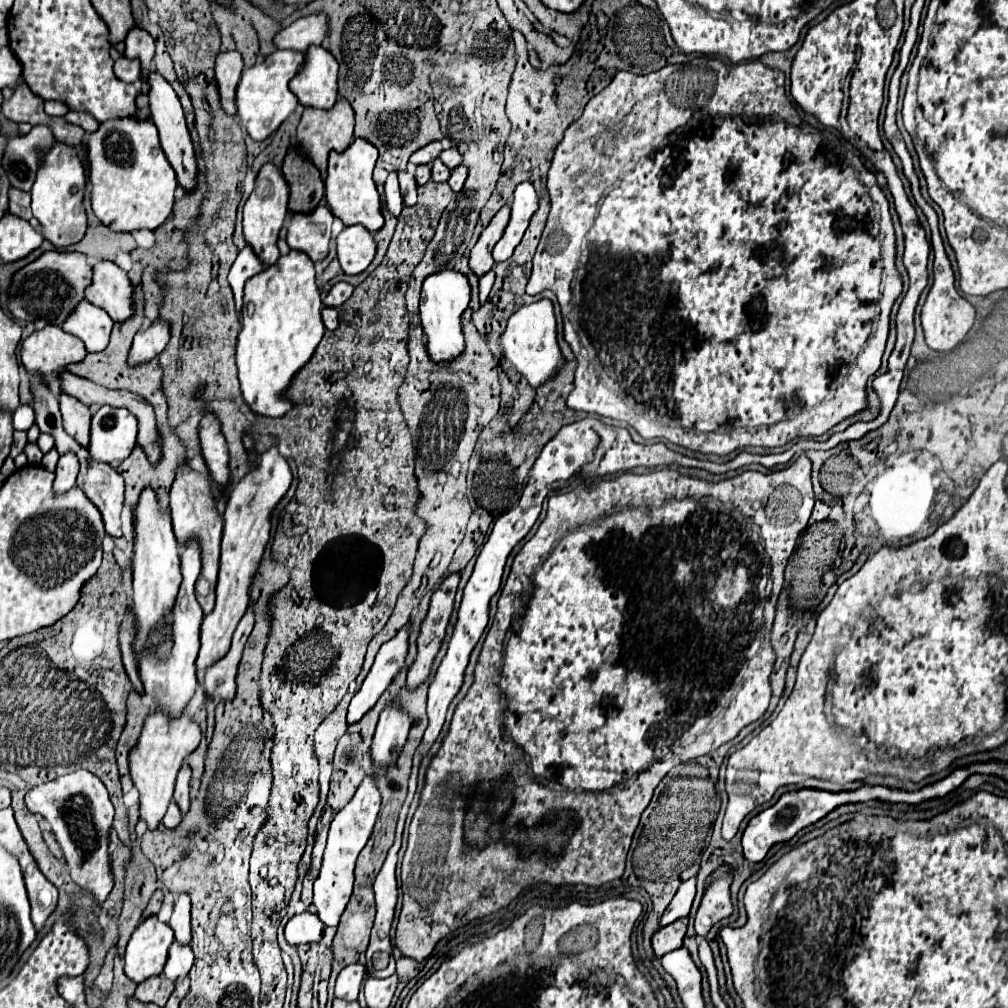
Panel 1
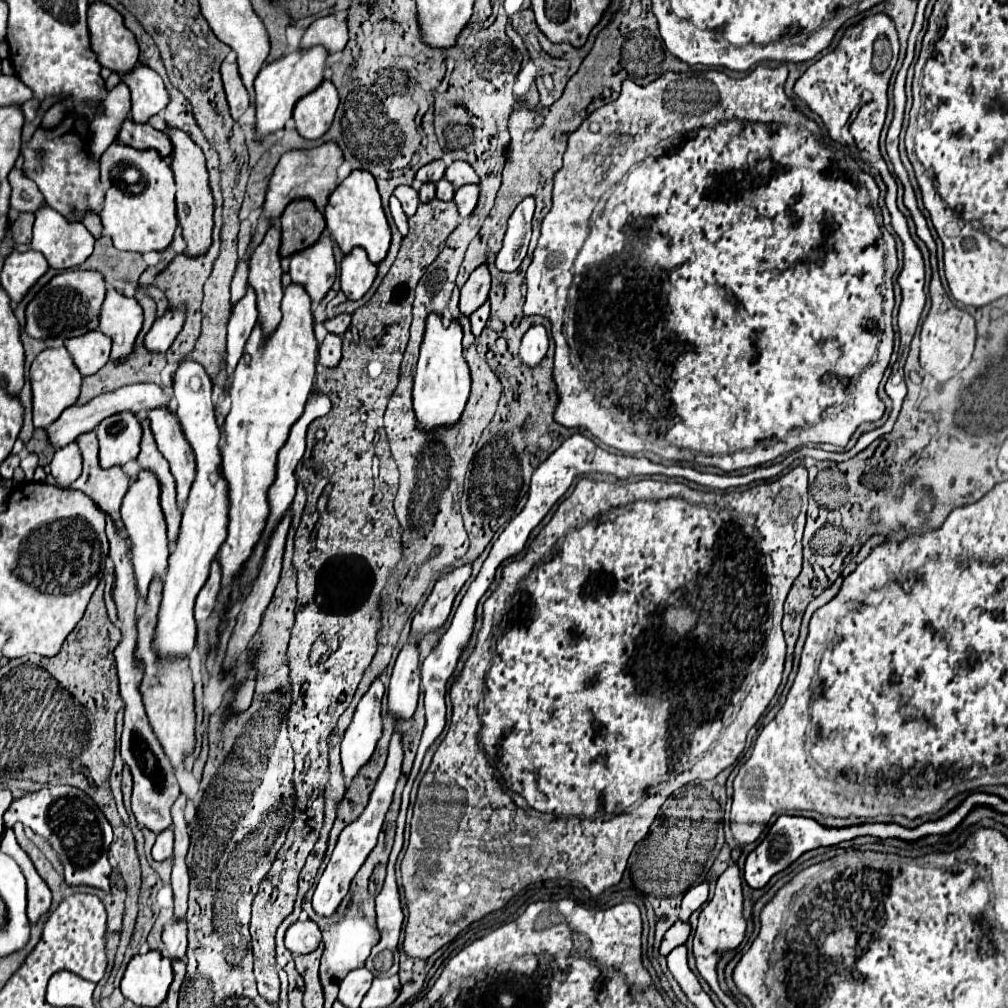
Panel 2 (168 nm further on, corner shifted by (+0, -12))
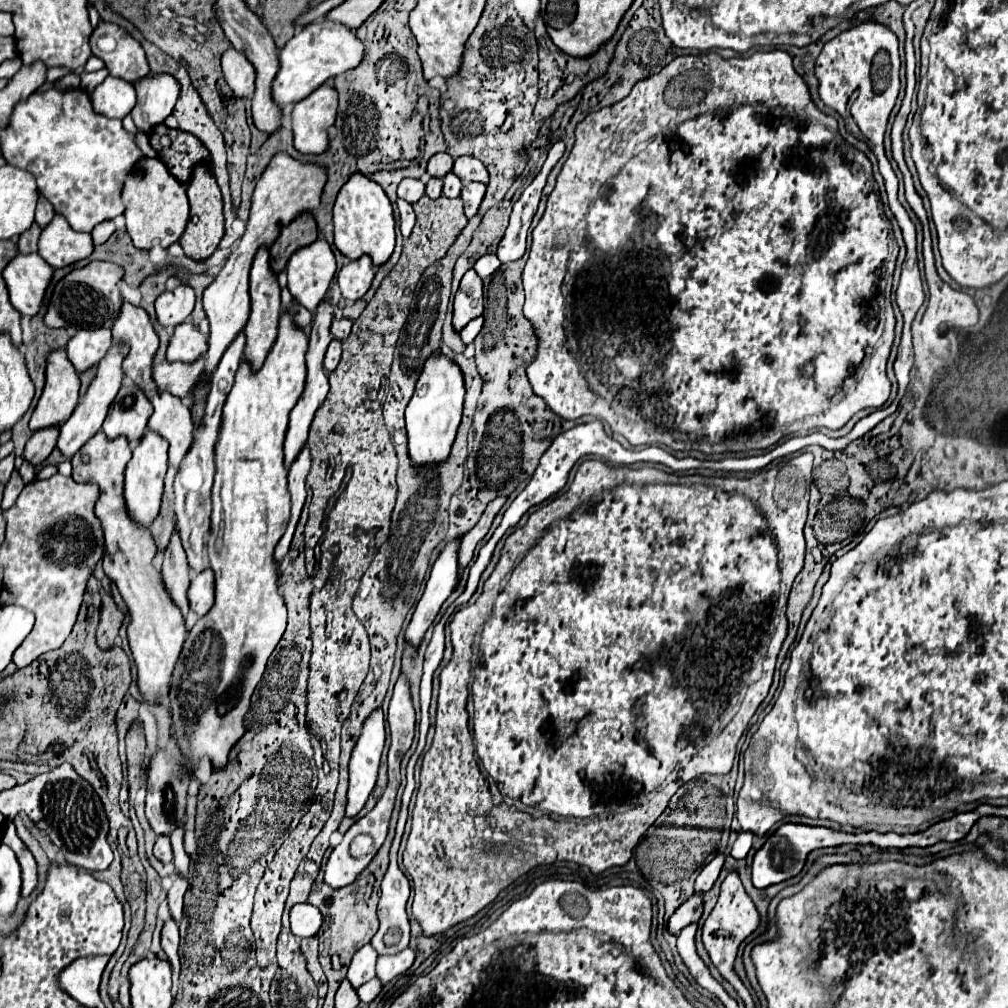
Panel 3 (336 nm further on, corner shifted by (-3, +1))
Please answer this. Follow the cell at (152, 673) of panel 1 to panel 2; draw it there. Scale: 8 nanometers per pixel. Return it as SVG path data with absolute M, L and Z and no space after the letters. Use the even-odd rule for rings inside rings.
M184 360L178 364L174 372L172 388L178 404L176 414L182 422L186 440L190 442L196 456L196 480L192 482L192 490L184 508L178 544L168 558L168 572L164 576L164 598L158 614L154 650L160 656L186 656L190 654L196 640L196 620L192 616L194 600L208 578L210 562L216 558L222 542L226 540L228 502L226 502L226 480L218 470L220 428L214 418L212 380L206 374L204 366L200 366L194 360Z

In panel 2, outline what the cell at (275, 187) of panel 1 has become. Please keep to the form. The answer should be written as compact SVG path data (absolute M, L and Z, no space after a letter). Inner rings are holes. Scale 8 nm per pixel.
M270 228L266 232L264 242L260 242L254 248L254 254L250 258L250 286L256 292L256 304L258 304L258 322L262 324L262 332L270 336L280 322L280 302L282 302L282 268L280 268L280 258L278 258L278 228Z

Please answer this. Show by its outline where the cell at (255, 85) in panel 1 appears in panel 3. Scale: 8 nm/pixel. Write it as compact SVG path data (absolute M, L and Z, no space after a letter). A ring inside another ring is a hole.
M317 19L297 31L291 41L279 51L279 71L273 79L273 101L283 109L289 103L297 103L313 93L327 79L337 77L359 65L363 57L363 43L351 29L341 23Z

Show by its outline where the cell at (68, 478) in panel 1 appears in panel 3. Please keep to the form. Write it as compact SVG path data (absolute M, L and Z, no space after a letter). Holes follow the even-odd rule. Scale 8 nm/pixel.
M113 345L111 351L99 361L99 371L97 371L97 377L93 379L85 399L75 407L73 415L63 423L61 427L61 435L57 439L57 449L65 455L65 457L73 457L99 429L101 429L101 423L105 421L107 417L107 409L109 405L113 403L119 387L121 387L121 381L123 381L123 369L121 369L121 361L127 353L127 347L123 345Z

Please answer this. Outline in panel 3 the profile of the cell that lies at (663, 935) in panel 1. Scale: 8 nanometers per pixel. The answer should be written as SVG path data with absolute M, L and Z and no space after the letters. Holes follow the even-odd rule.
M693 895L691 899L687 899L681 907L677 907L677 911L671 915L669 923L667 923L667 931L677 935L685 925L689 923L697 923L699 917L703 913L703 901L701 895Z

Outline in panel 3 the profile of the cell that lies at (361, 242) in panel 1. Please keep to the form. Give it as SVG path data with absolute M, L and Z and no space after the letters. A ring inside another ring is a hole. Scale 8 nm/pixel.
M359 257L357 261L345 263L337 275L341 295L347 301L361 299L371 287L373 277L375 277L375 265L369 257Z

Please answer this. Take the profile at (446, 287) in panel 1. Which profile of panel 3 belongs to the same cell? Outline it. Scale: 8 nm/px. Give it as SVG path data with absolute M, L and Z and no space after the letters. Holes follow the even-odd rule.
M441 351L431 353L429 359L425 361L425 367L415 385L415 393L405 411L409 455L413 459L413 465L417 467L433 465L447 459L457 427L461 423L463 401L465 401L465 379L461 367Z

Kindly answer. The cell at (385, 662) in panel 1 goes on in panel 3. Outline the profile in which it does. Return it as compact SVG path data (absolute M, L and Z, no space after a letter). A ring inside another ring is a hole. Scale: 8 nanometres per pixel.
M377 707L365 719L365 725L361 727L357 745L353 747L349 759L349 795L347 795L349 817L357 815L363 809L369 793L375 787L383 743L385 743L385 715L383 709Z

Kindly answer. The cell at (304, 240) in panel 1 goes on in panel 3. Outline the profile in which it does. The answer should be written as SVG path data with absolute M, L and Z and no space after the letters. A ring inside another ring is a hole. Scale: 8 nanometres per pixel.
M317 239L293 253L287 263L287 287L297 301L313 311L335 277L335 255L325 239Z

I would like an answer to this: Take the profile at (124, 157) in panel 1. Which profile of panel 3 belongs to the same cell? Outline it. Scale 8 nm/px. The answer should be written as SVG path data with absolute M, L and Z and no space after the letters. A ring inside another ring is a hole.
M141 157L133 173L129 173L125 179L121 199L125 201L123 215L127 221L129 237L137 249L151 249L151 243L155 239L161 241L161 247L169 247L171 243L179 241L189 219L189 201L185 197L185 183L177 181L177 177L169 173L161 159Z

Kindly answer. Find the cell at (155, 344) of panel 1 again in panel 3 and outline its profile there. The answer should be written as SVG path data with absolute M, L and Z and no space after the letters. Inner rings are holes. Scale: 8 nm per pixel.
M179 285L173 291L165 291L157 297L155 309L157 309L157 321L163 327L177 327L187 321L195 305L195 291L189 285Z

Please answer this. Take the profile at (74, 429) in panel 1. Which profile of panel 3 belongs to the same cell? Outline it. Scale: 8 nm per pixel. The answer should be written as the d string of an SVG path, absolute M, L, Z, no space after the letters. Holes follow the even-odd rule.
M99 431L95 433L85 447L79 449L77 455L73 455L71 463L73 463L73 479L75 481L93 481L99 485L101 489L101 497L95 505L95 515L101 519L103 531L105 531L105 559L103 559L103 569L107 573L107 577L111 577L123 597L123 601L129 607L129 617L131 623L127 627L127 637L129 637L129 645L131 645L131 653L137 665L137 685L141 695L145 697L145 701L149 705L159 705L159 701L163 697L169 695L169 681L173 675L173 669L177 665L177 659L181 655L185 637L189 633L185 619L181 615L181 611L177 609L177 605L173 605L173 599L169 597L169 591L165 589L165 583L161 583L161 573L155 569L153 565L153 557L157 555L157 543L153 541L151 533L147 529L137 527L127 511L125 511L125 501L123 501L123 473L125 473L125 465L129 463L131 457L131 449L125 437L117 437L115 441L107 441L105 433Z

